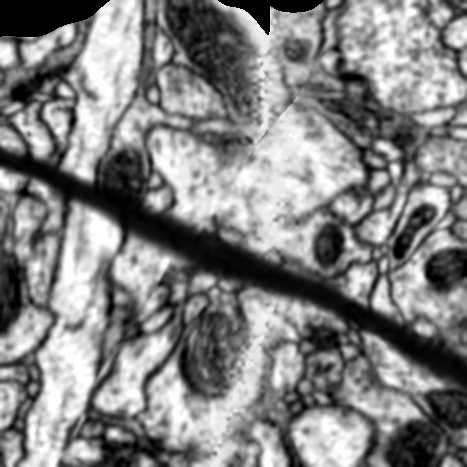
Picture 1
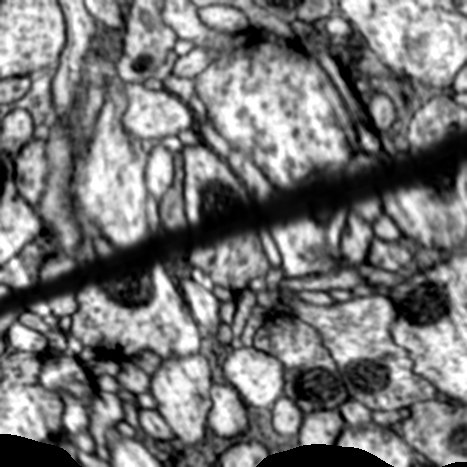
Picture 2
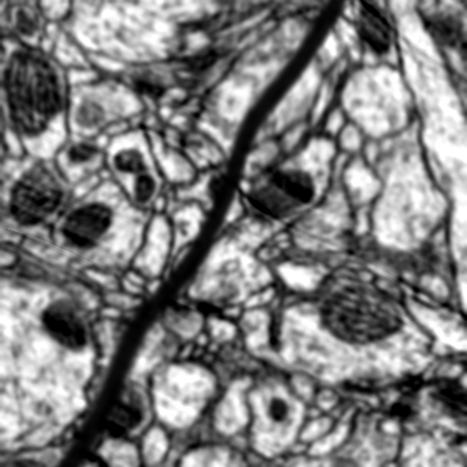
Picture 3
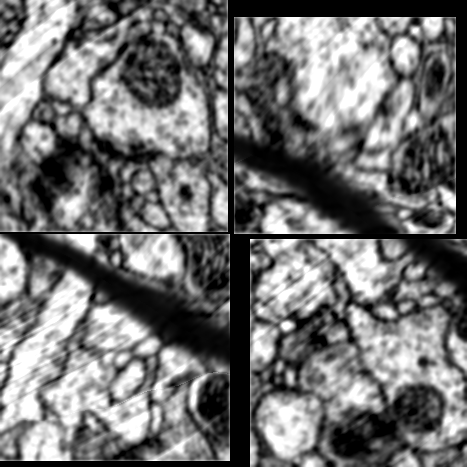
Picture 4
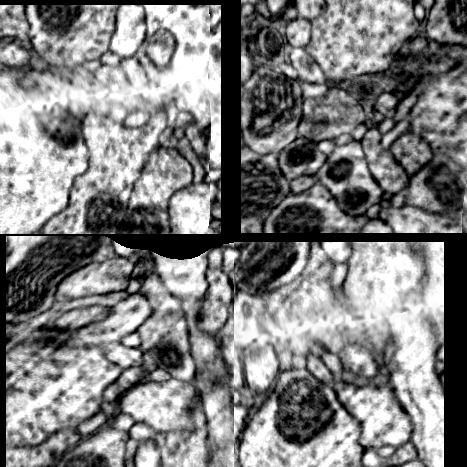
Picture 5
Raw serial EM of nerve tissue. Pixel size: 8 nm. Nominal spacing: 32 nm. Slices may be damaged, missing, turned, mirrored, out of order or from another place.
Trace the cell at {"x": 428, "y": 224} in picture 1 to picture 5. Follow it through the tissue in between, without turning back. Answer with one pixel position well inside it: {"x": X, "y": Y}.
{"x": 344, "y": 173}

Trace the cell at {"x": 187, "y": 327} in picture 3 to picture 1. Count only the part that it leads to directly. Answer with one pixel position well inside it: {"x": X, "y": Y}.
{"x": 324, "y": 368}

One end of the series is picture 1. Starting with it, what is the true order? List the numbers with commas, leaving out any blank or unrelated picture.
1, 3, 4, 5, 2

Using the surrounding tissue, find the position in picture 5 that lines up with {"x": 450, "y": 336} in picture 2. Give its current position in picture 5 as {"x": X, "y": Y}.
{"x": 43, "y": 158}

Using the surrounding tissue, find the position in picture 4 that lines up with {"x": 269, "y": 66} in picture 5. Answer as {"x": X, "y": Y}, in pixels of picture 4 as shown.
{"x": 436, "y": 114}

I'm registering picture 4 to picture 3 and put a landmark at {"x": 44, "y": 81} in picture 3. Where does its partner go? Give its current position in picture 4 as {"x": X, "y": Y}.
{"x": 416, "y": 169}

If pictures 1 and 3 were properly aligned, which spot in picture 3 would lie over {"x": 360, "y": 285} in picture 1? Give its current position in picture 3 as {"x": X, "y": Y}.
{"x": 184, "y": 224}

